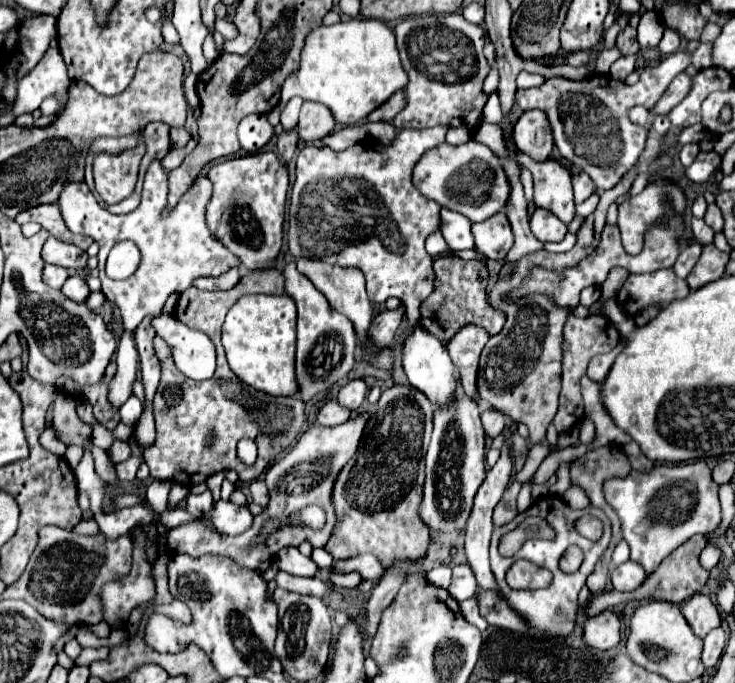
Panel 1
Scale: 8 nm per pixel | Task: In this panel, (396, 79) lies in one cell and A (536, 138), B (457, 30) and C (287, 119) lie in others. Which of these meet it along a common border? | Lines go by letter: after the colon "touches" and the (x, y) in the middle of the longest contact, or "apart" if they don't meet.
A: apart
B: touches (399, 57)
C: touches (298, 96)

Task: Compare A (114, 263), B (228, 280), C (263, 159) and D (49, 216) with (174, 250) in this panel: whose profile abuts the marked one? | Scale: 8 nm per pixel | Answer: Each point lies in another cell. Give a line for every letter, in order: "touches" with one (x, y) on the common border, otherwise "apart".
A: touches (108, 255)
B: touches (215, 276)
C: touches (213, 231)
D: touches (66, 225)

